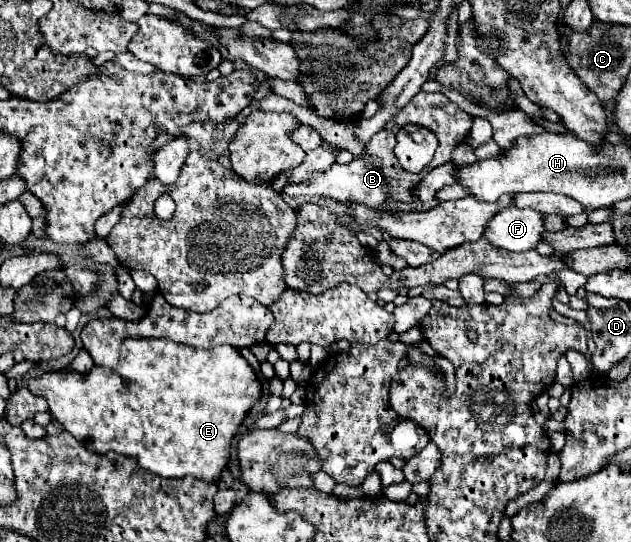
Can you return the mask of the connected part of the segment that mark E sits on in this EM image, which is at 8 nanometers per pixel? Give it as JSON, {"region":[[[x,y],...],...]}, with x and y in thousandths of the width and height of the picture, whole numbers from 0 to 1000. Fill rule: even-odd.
{"region":[[[198,625],[192,637],[192,662],[189,673],[182,681],[170,681],[170,677],[147,677],[141,688],[68,688],[65,696],[46,699],[46,721],[55,729],[68,729],[78,740],[78,762],[125,814],[135,817],[138,828],[163,839],[170,832],[182,832],[189,839],[198,843],[214,843],[220,851],[220,862],[255,876],[255,880],[296,880],[306,876],[319,887],[328,891],[344,891],[350,884],[350,873],[360,865],[363,851],[366,851],[366,814],[372,806],[372,799],[379,795],[382,780],[388,777],[395,755],[410,744],[417,714],[414,703],[407,696],[407,688],[401,685],[401,677],[379,655],[379,648],[366,637],[347,637],[338,644],[312,644],[303,637],[290,637],[290,633],[277,633],[271,625]]]}

